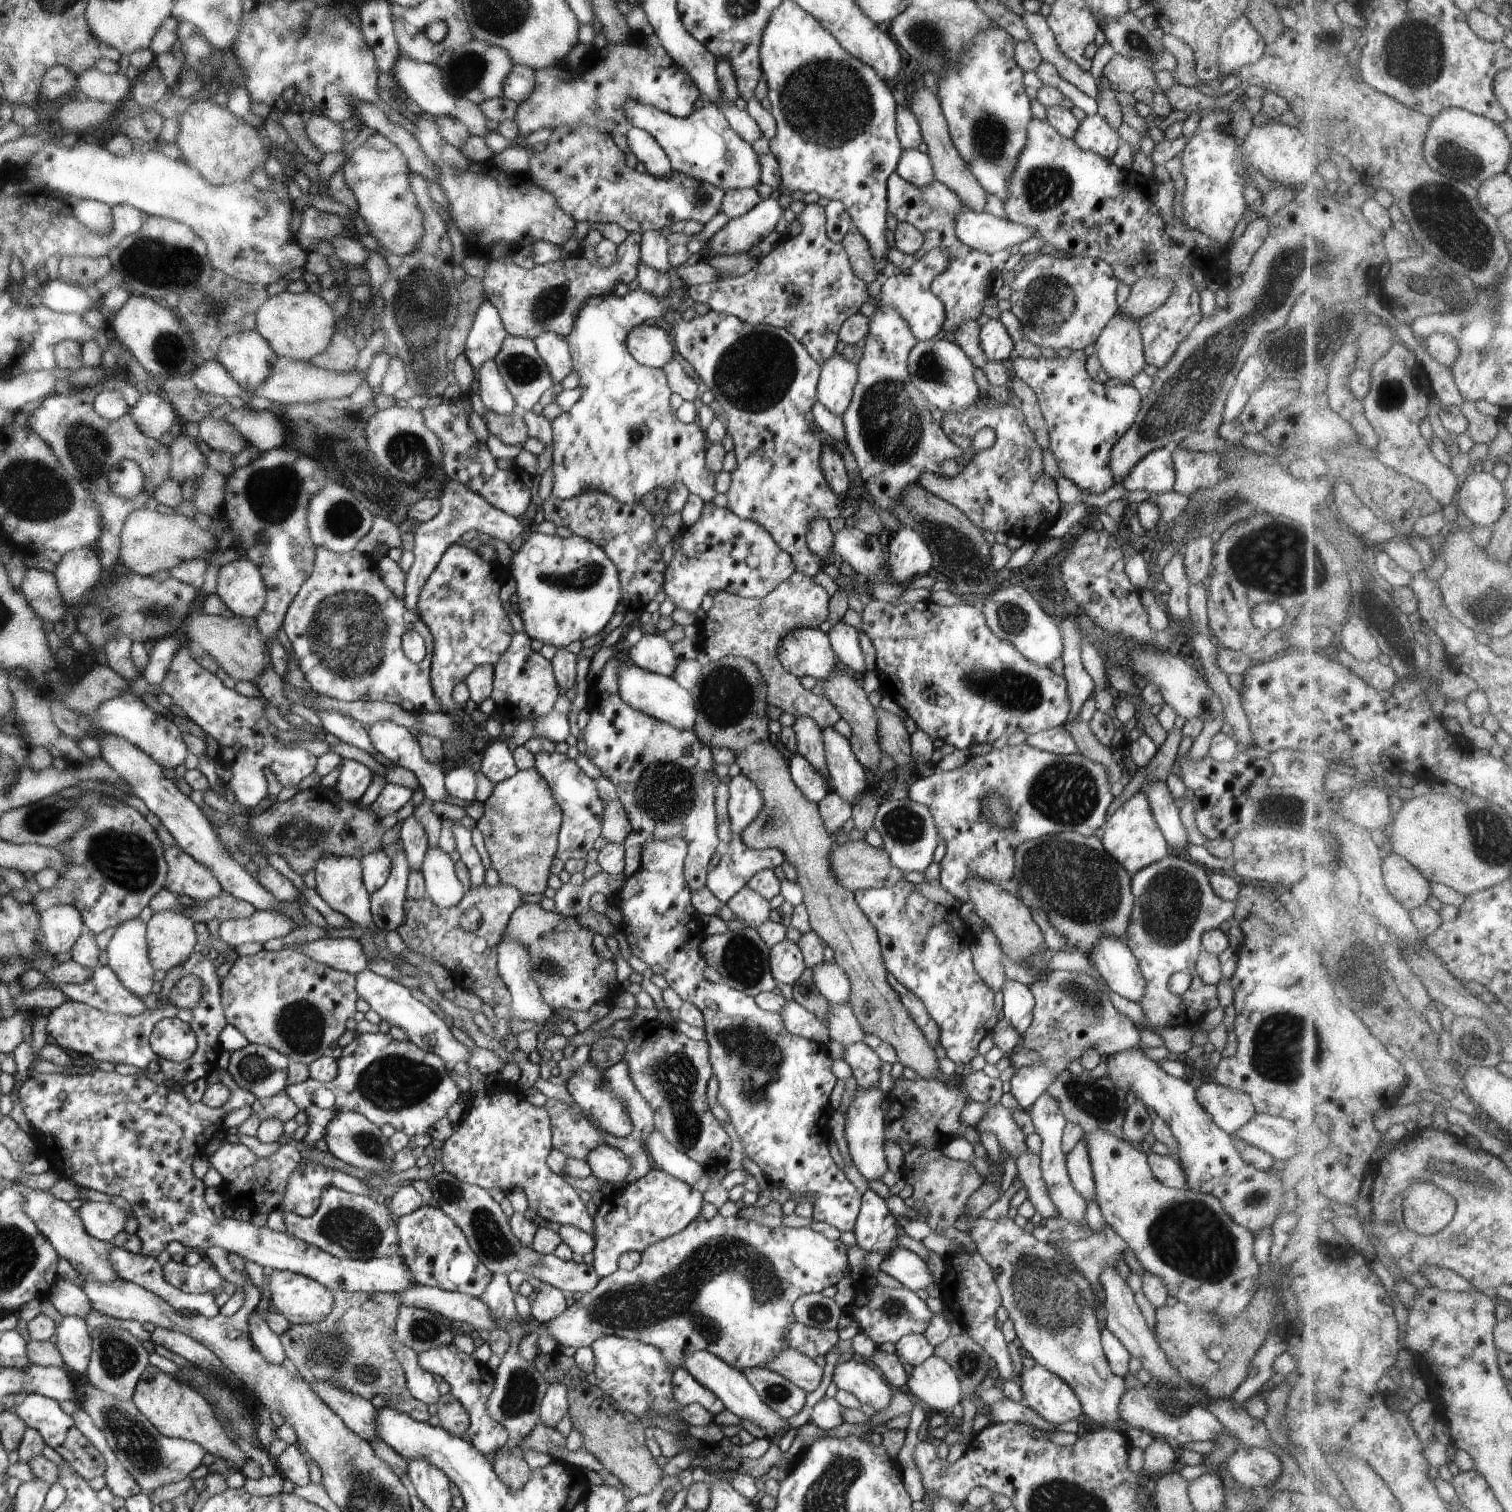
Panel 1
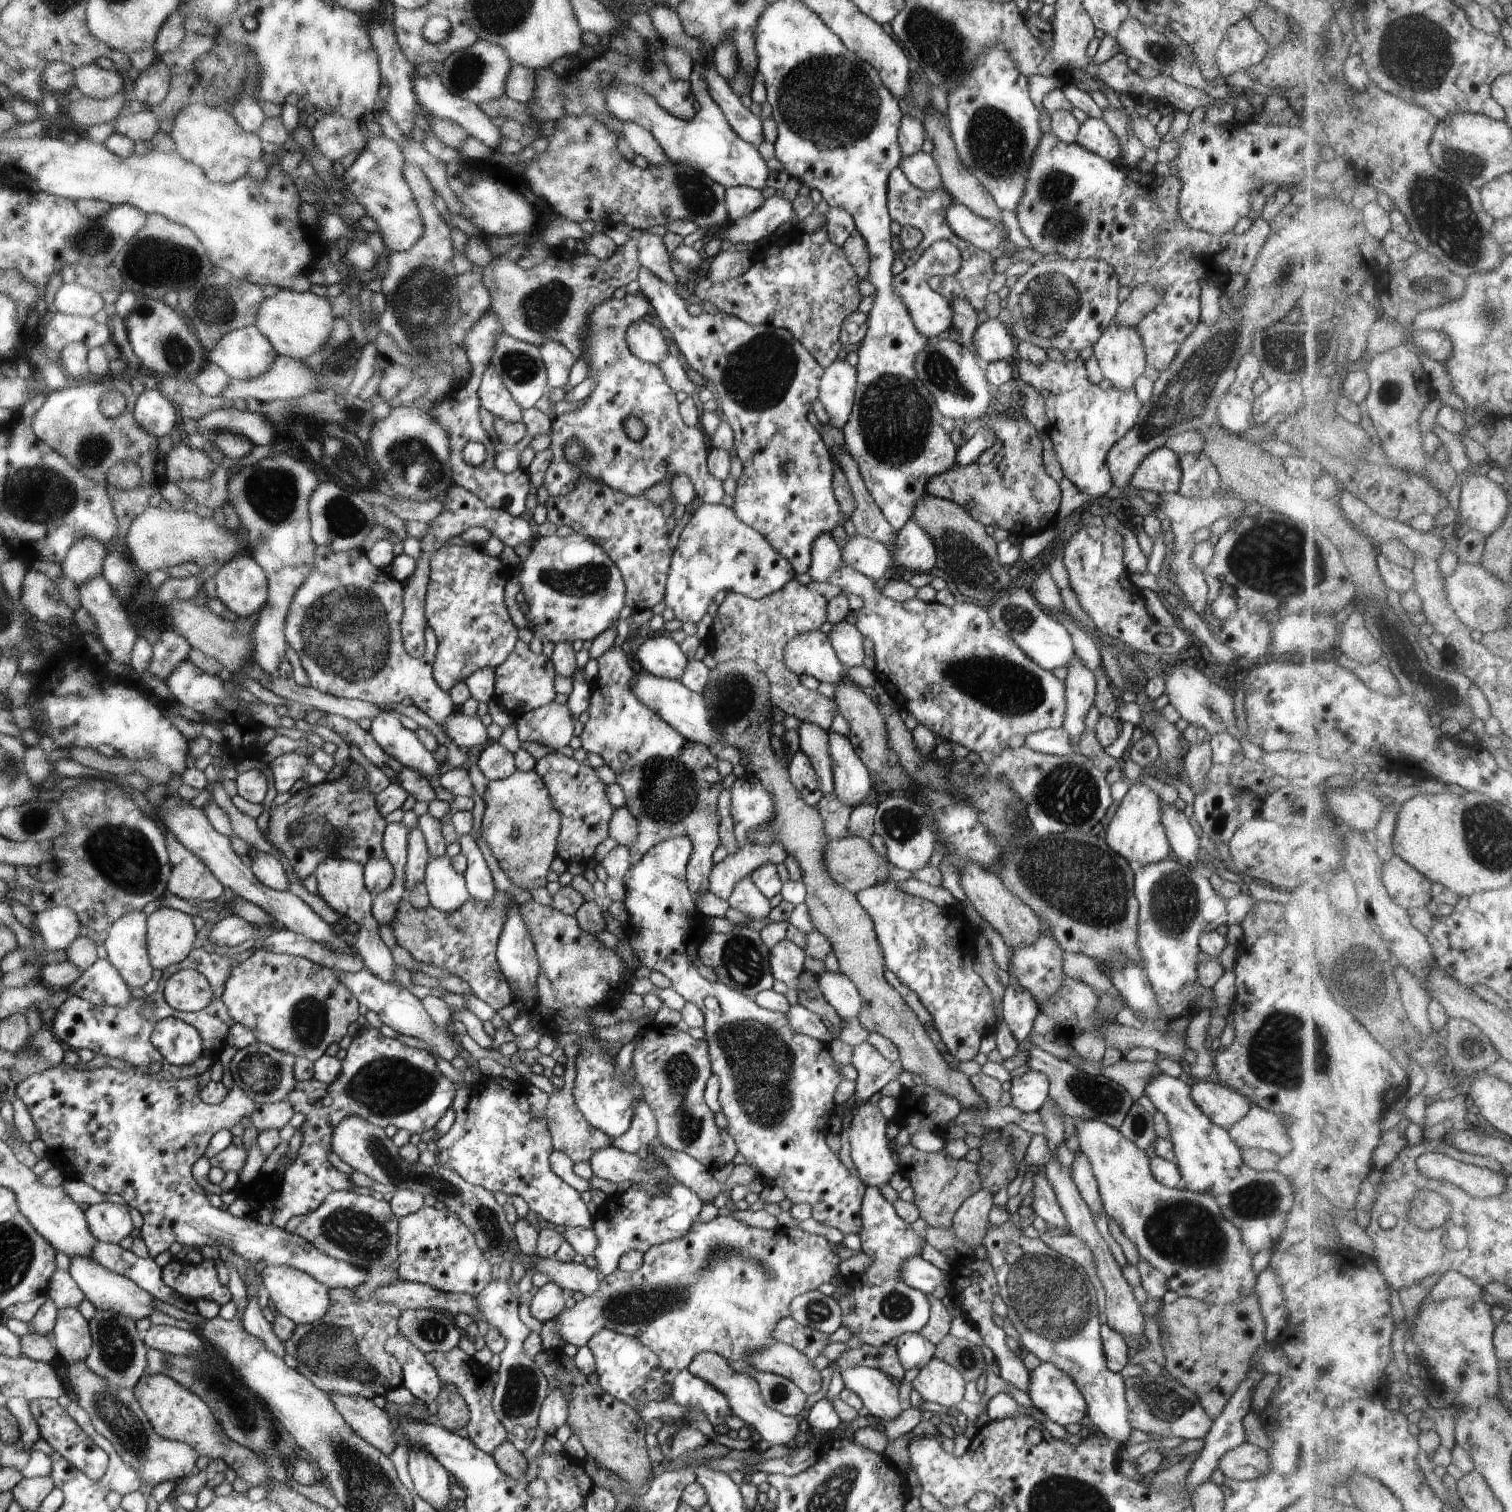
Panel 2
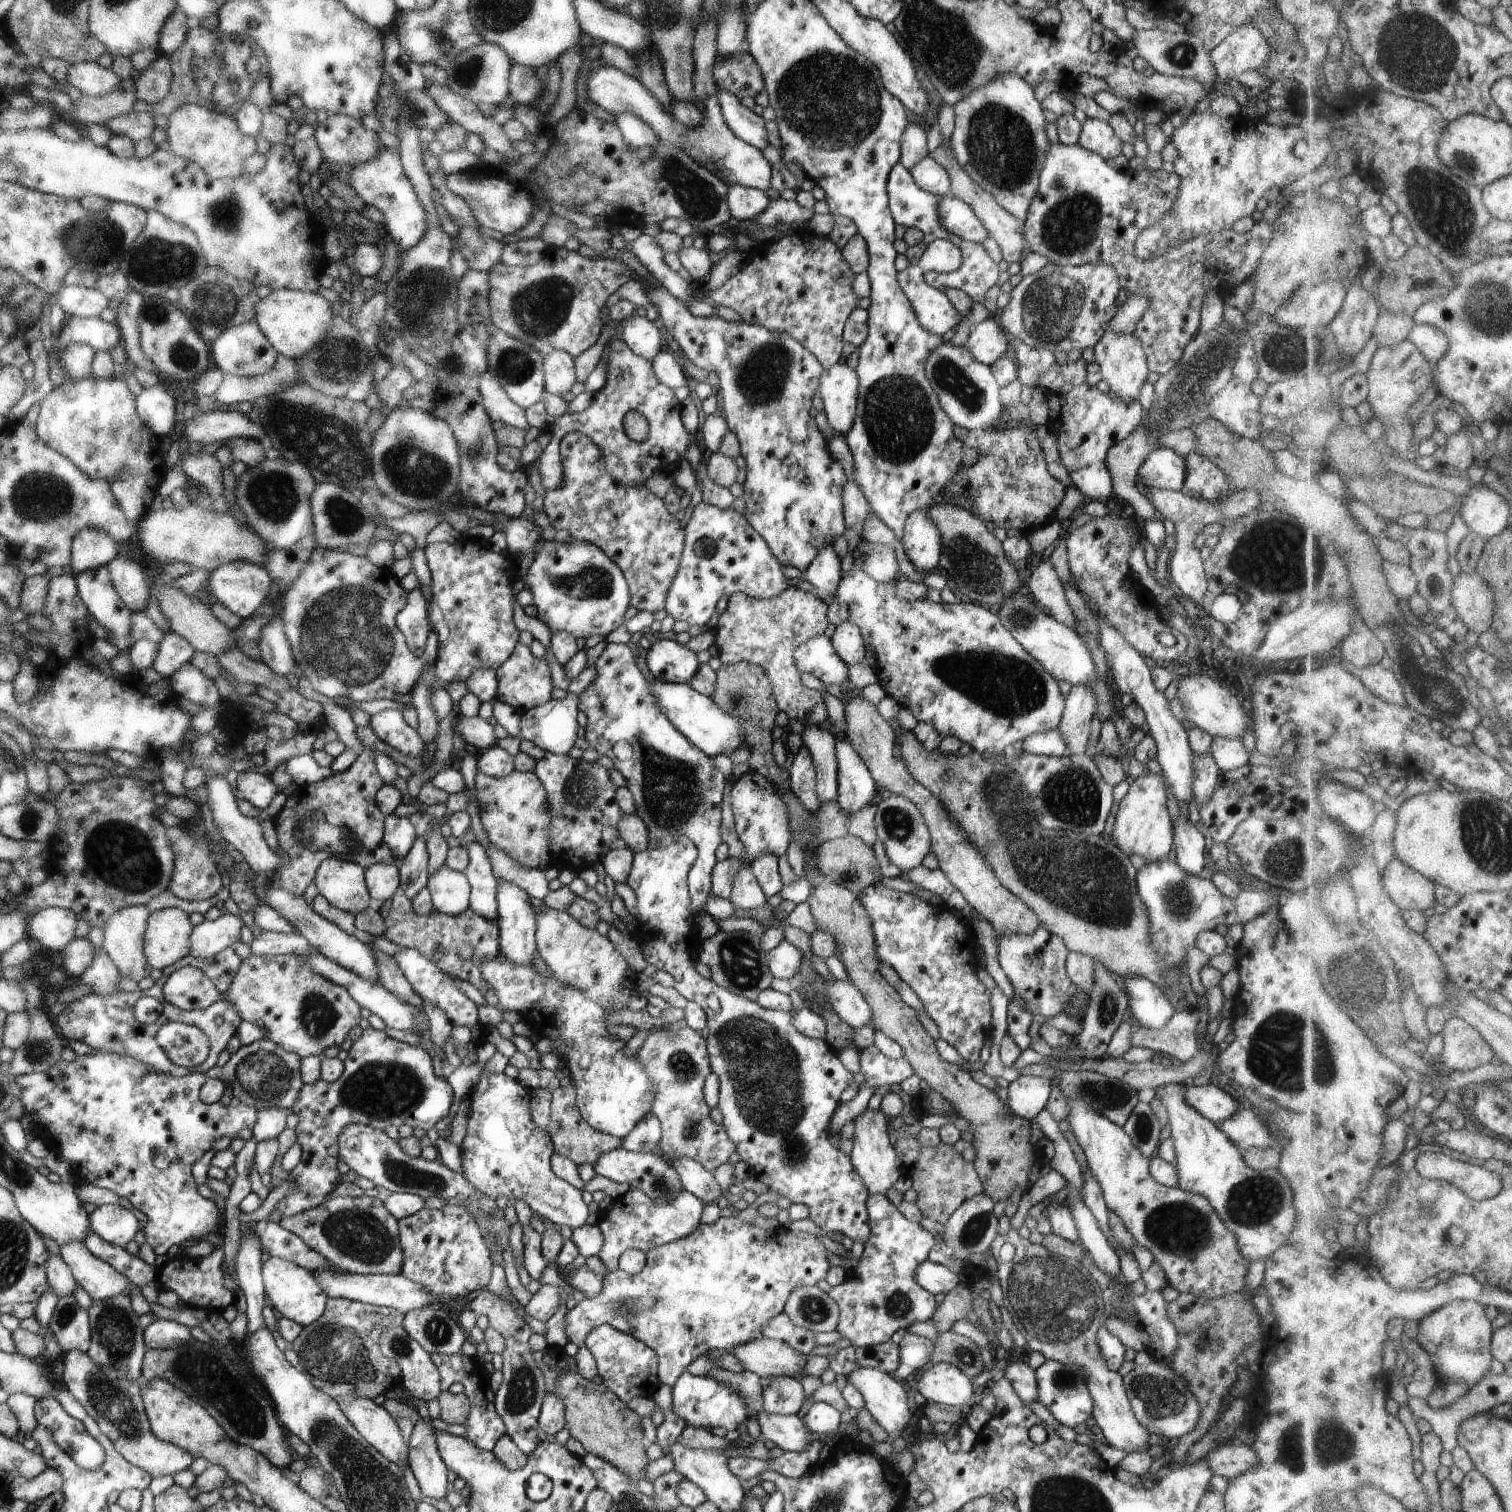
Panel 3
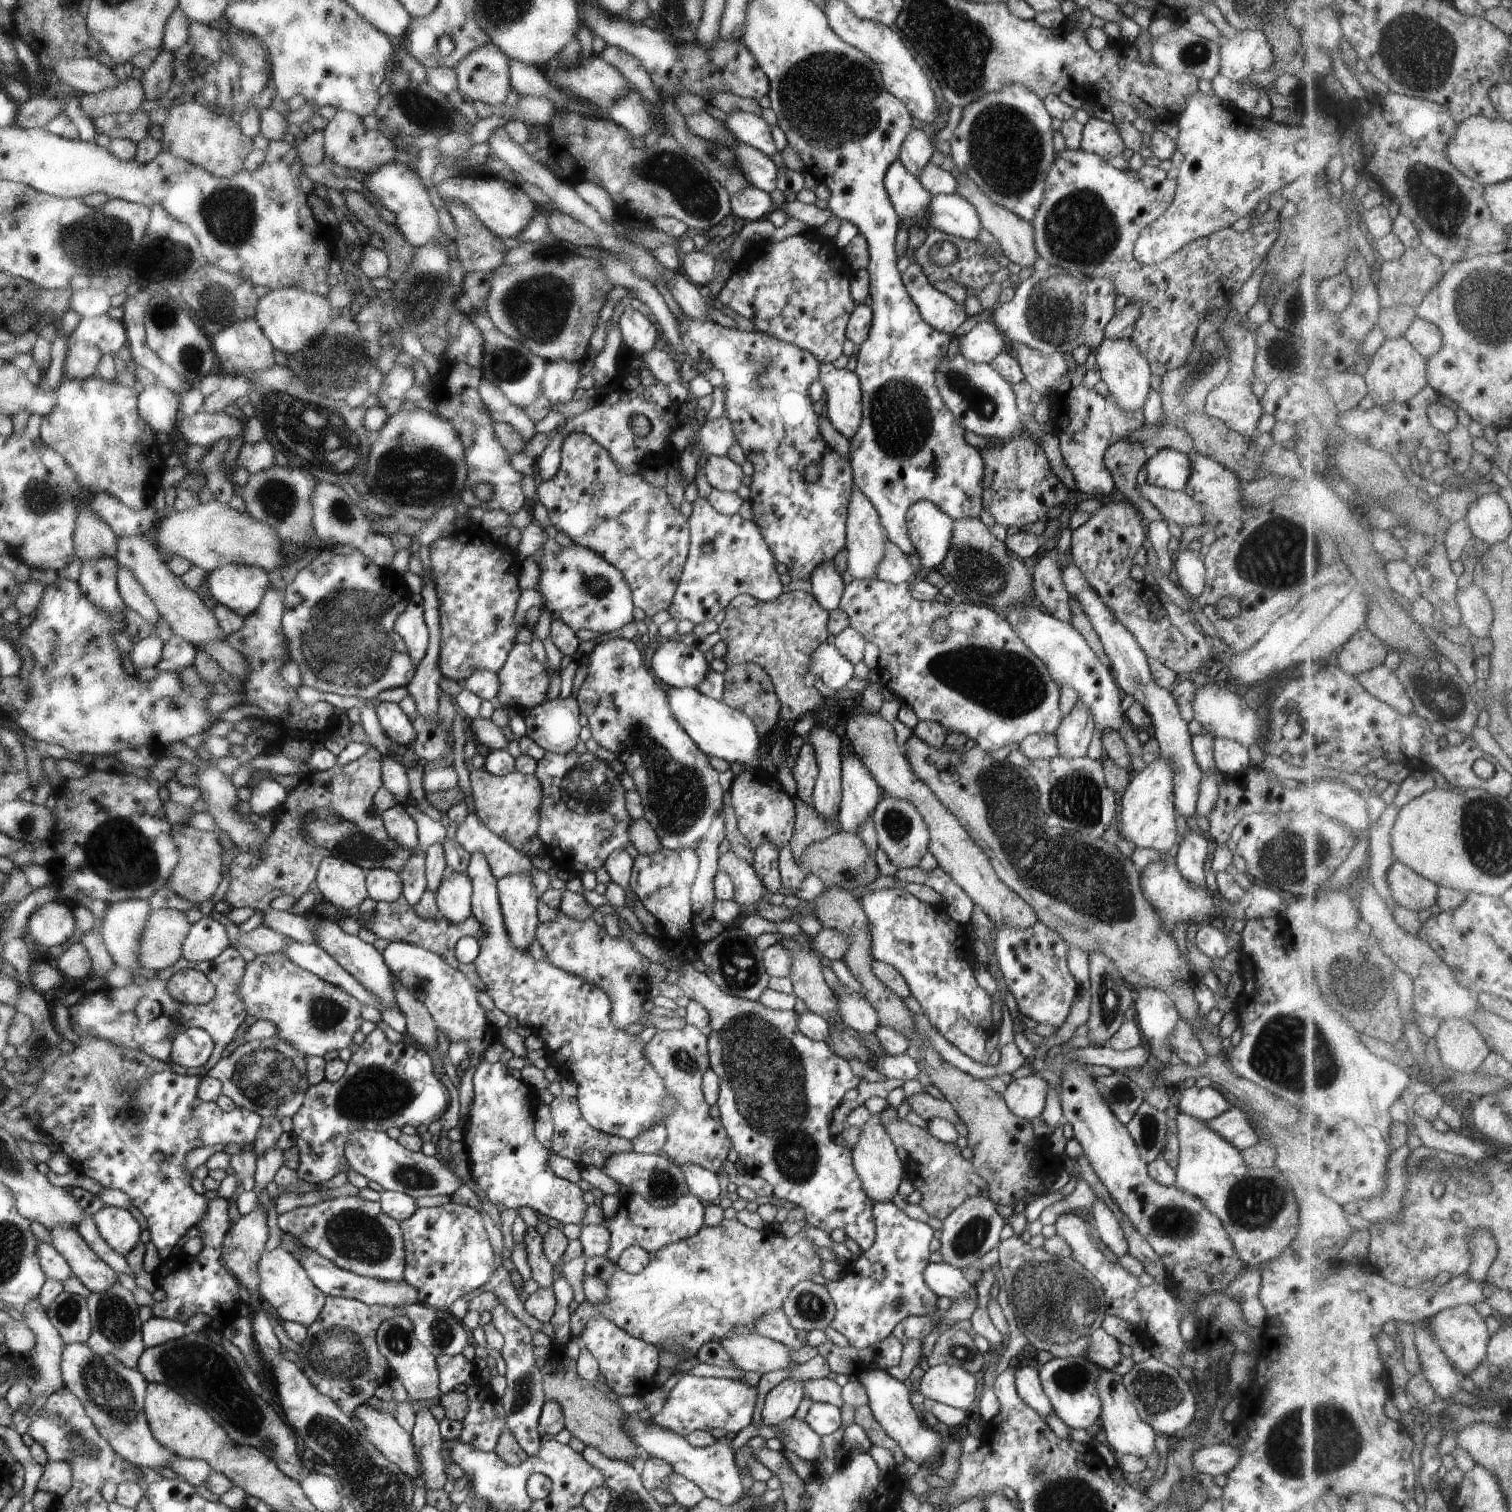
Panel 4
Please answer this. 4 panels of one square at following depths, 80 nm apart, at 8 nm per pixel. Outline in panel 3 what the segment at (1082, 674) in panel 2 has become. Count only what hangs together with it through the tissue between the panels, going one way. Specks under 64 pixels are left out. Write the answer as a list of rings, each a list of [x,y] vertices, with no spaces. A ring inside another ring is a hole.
[[[1072,685],[1065,696],[1065,707],[1058,730],[1062,733],[1068,752],[1082,754],[1090,740],[1090,721],[1097,710],[1094,691],[1086,685]]]

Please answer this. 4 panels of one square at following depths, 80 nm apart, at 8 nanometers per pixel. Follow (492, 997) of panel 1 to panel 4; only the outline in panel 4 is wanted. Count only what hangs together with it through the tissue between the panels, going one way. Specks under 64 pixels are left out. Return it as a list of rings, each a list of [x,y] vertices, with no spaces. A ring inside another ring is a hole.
[[[402,895],[393,901],[377,902],[375,910],[376,913],[368,920],[370,922],[368,922],[366,928],[372,930],[377,938],[386,938],[386,940],[390,940],[390,942],[400,941],[410,943],[429,949],[430,952],[441,956],[448,964],[452,965],[452,968],[465,973],[477,989],[486,992],[487,986],[480,978],[476,965],[473,962],[460,962],[455,955],[456,943],[463,936],[477,938],[479,943],[485,938],[484,929],[480,926],[479,920],[473,914],[459,923],[450,922],[444,917],[441,919],[423,919]]]

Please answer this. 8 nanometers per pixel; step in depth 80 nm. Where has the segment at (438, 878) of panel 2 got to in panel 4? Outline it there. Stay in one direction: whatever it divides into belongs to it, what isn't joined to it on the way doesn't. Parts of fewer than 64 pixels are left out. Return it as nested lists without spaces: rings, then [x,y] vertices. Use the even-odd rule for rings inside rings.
[[[466,873],[443,875],[435,892],[437,907],[450,922],[463,922],[471,912],[472,883]]]

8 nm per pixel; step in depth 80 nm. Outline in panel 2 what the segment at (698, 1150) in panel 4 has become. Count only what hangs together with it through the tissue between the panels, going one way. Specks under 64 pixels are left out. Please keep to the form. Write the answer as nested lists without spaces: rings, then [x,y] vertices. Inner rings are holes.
[[[655,1024],[641,1030],[635,1039],[631,1059],[635,1077],[642,1087],[641,1096],[654,1111],[659,1130],[657,1136],[663,1145],[675,1151],[685,1152],[712,1172],[731,1162],[738,1152],[736,1143],[728,1131],[716,1125],[714,1112],[705,1100],[706,1083],[713,1075],[707,1042],[701,1037],[696,1037],[694,1032],[684,1033],[674,1026],[664,1028],[664,1025]]]

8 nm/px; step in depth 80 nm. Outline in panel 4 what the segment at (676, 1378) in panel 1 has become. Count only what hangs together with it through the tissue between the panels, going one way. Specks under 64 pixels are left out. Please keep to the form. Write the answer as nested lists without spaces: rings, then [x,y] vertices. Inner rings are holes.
[[[684,1373],[668,1392],[662,1411],[651,1416],[651,1420],[662,1429],[670,1429],[683,1437],[693,1430],[711,1431],[713,1428],[724,1428],[726,1432],[736,1434],[751,1424],[756,1398],[757,1386],[748,1386],[740,1380],[706,1378]]]

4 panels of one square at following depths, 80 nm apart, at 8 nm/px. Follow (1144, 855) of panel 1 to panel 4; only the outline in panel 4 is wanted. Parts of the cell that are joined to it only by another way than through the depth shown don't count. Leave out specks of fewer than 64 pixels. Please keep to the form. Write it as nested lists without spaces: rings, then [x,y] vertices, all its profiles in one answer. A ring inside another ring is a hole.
[[[1161,758],[1148,763],[1144,770],[1133,774],[1122,796],[1120,838],[1135,844],[1138,849],[1152,848],[1161,855],[1171,856],[1180,835],[1175,821],[1175,799],[1173,796],[1172,769]]]

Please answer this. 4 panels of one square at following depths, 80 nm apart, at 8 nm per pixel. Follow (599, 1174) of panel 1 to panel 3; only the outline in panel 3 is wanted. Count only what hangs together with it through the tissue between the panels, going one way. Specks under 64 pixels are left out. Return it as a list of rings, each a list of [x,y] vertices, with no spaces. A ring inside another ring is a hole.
[[[623,1148],[605,1152],[593,1164],[593,1169],[614,1182],[620,1184],[630,1184],[632,1189],[644,1191],[655,1203],[664,1204],[674,1200],[678,1193],[683,1189],[678,1173],[668,1162],[667,1158],[659,1152],[637,1153],[634,1151],[625,1151]]]

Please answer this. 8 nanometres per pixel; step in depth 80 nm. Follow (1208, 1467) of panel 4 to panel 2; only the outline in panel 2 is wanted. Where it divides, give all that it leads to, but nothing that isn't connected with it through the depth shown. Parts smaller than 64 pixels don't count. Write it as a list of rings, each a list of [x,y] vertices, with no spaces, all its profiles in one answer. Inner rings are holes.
[[[1245,1441],[1221,1456],[1218,1468],[1231,1481],[1253,1481],[1263,1477],[1271,1469],[1269,1452]]]

